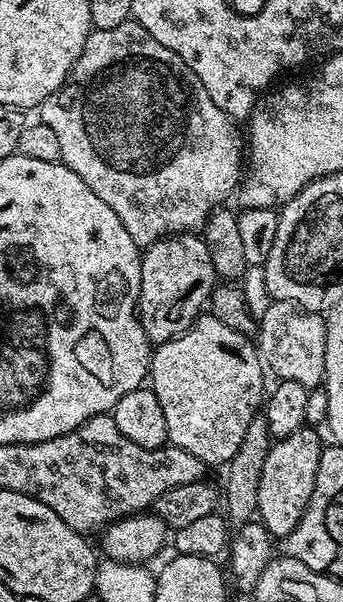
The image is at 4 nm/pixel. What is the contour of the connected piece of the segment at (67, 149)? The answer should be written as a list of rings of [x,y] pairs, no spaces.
[[[134,19],[123,21],[118,27],[109,29],[93,28],[86,39],[82,55],[78,55],[63,85],[38,106],[38,117],[54,130],[54,135],[58,135],[58,143],[62,147],[62,164],[70,167],[70,171],[74,171],[74,175],[78,175],[78,179],[82,179],[82,183],[86,183],[86,187],[90,187],[90,191],[94,191],[94,195],[98,195],[98,199],[102,199],[102,203],[106,203],[106,207],[110,207],[110,211],[114,211],[114,215],[122,219],[122,227],[130,231],[130,239],[134,239],[134,243],[141,247],[153,245],[155,241],[171,237],[174,233],[203,230],[208,216],[215,209],[221,208],[231,193],[233,196],[237,192],[242,180],[246,141],[236,134],[236,129],[232,126],[235,125],[233,118],[228,117],[226,111],[222,111],[222,107],[218,107],[218,103],[210,99],[210,95],[206,95],[206,87],[202,87],[200,80],[190,71],[190,67],[186,67],[186,63],[182,63],[182,59],[178,59],[178,55],[174,55],[170,47],[162,47],[162,43],[158,43],[158,39],[154,39],[154,35],[150,35],[150,31],[146,31],[146,27],[142,27]]]

